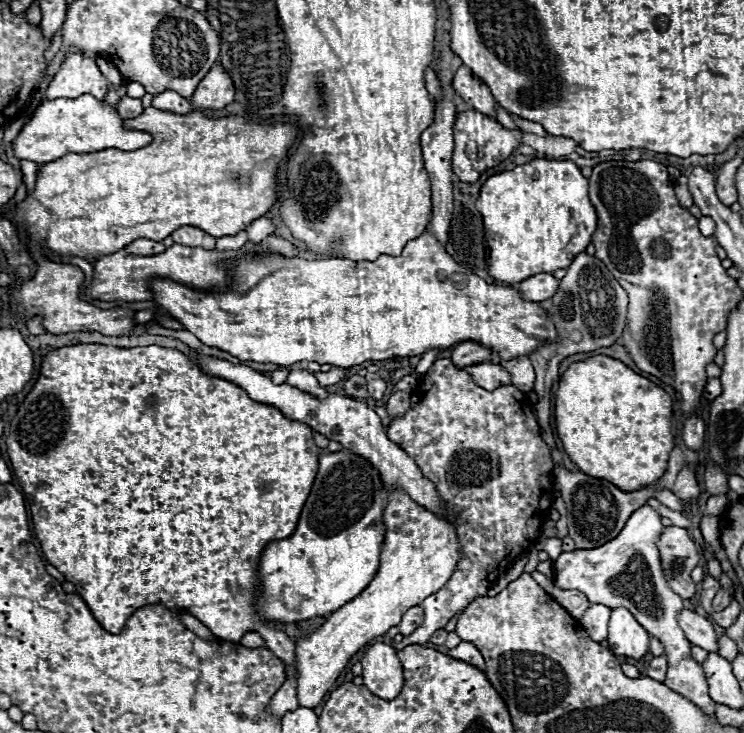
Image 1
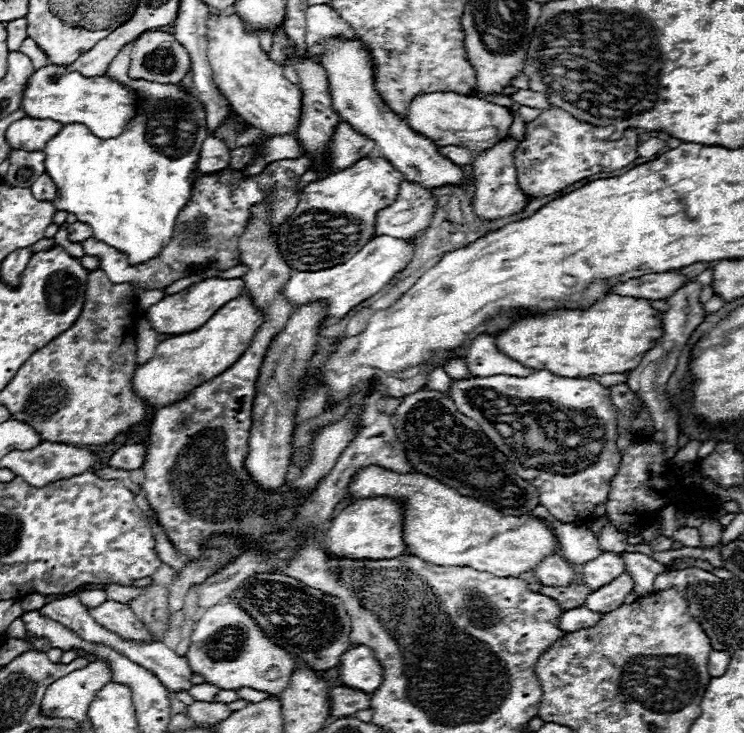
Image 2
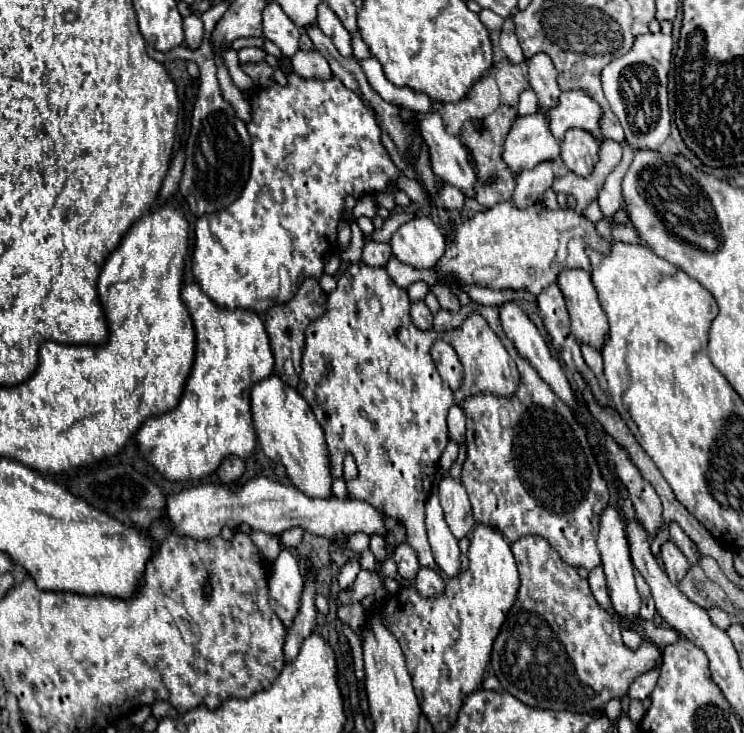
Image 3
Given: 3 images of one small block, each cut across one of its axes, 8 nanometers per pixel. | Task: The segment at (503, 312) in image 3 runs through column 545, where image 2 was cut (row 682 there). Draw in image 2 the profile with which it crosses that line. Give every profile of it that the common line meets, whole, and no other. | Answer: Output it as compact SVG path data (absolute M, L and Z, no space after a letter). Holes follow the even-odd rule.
M358 646L340 656L338 680L346 688L374 692L382 682L382 668L368 646Z

